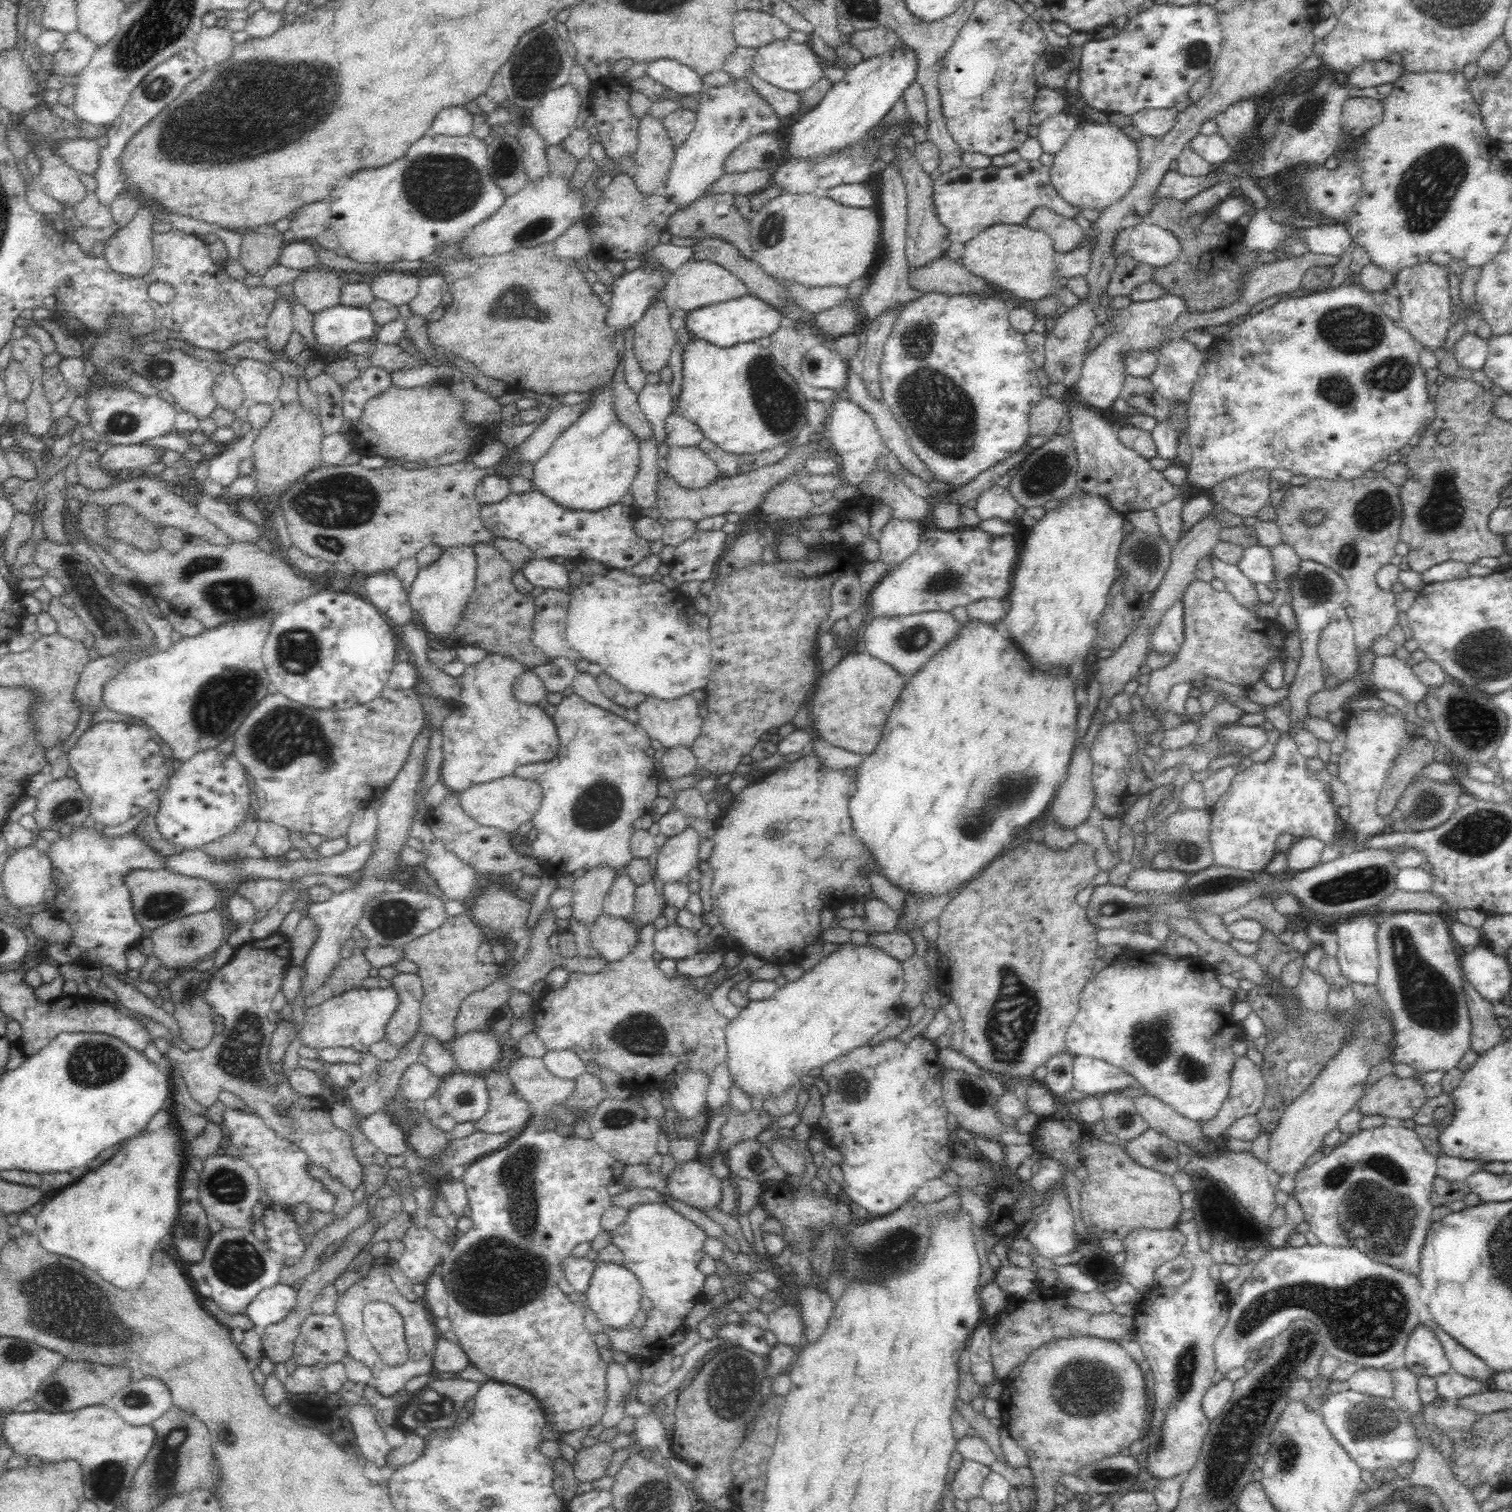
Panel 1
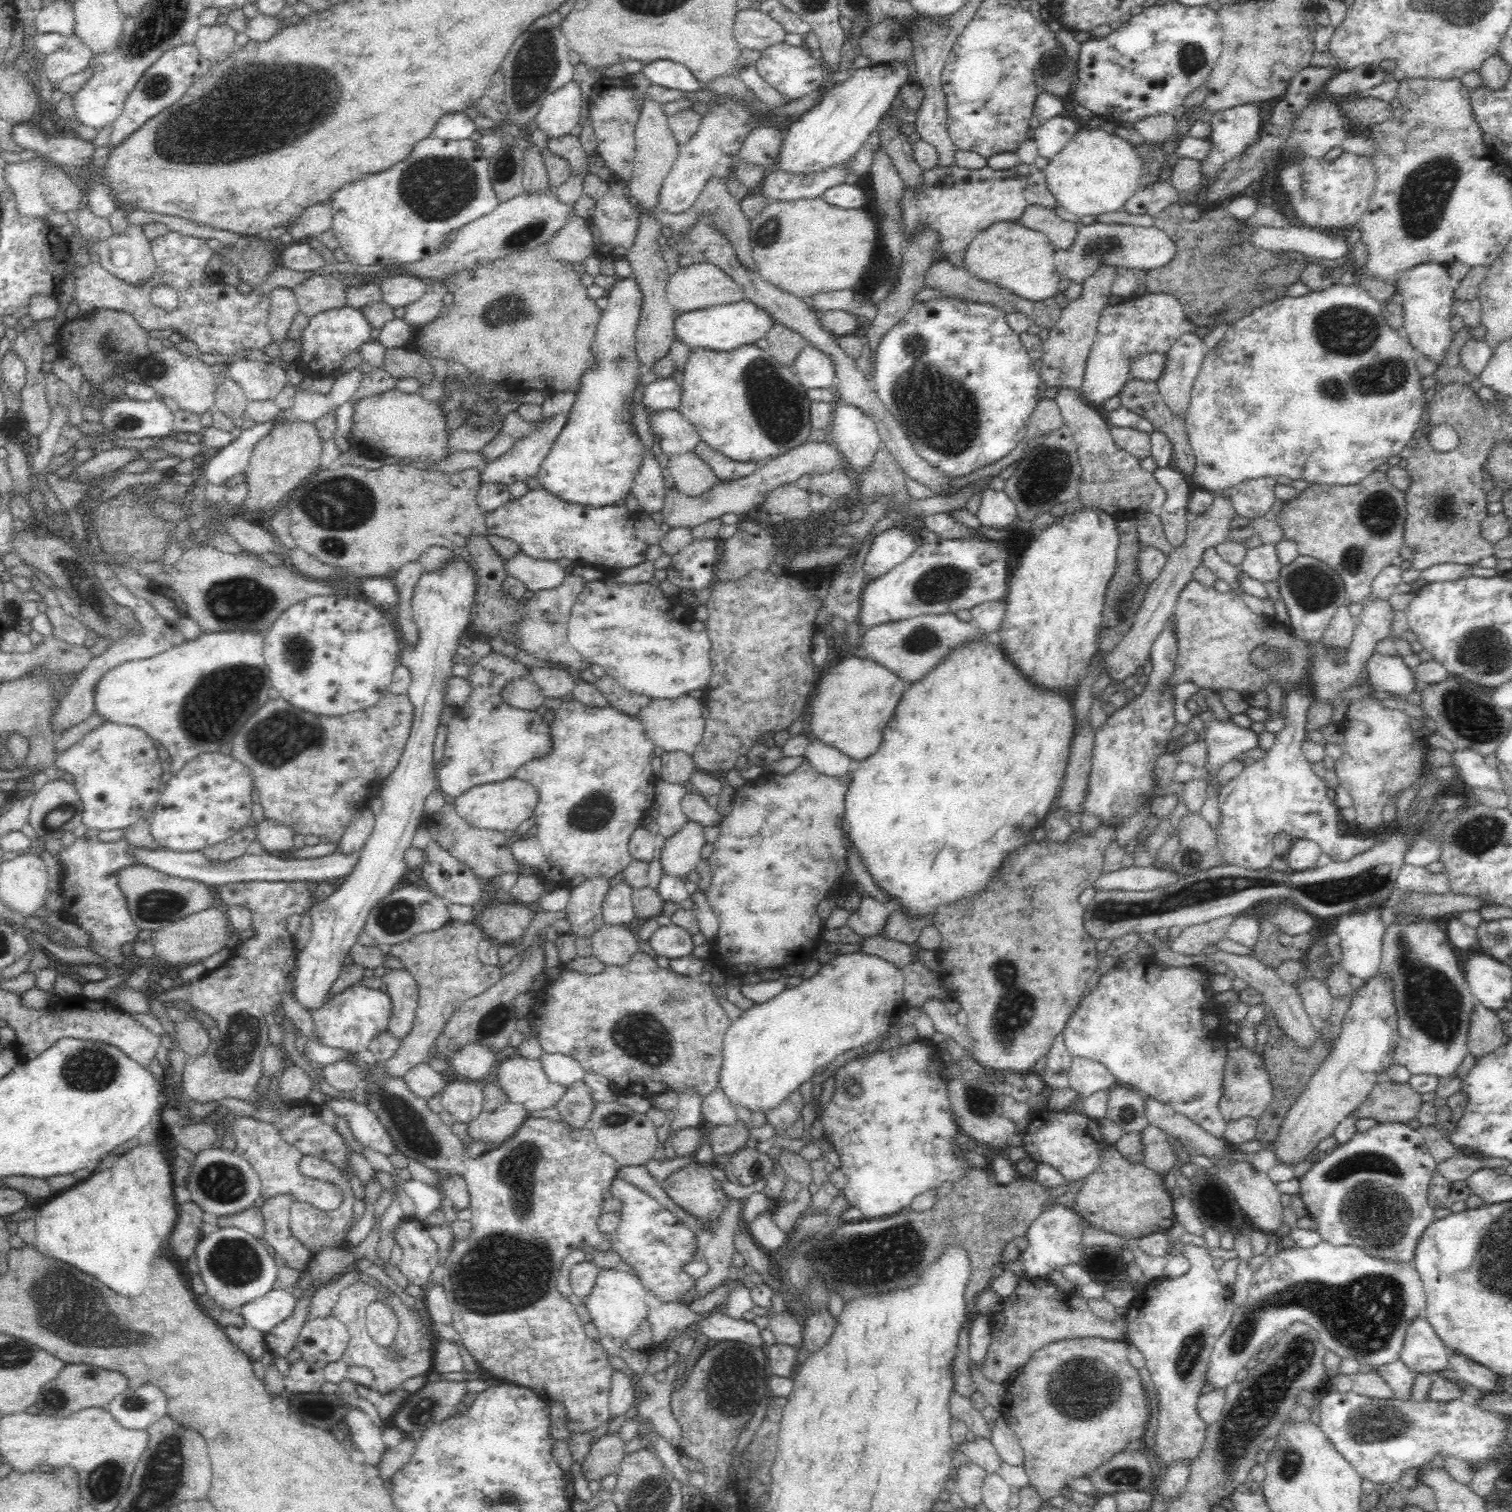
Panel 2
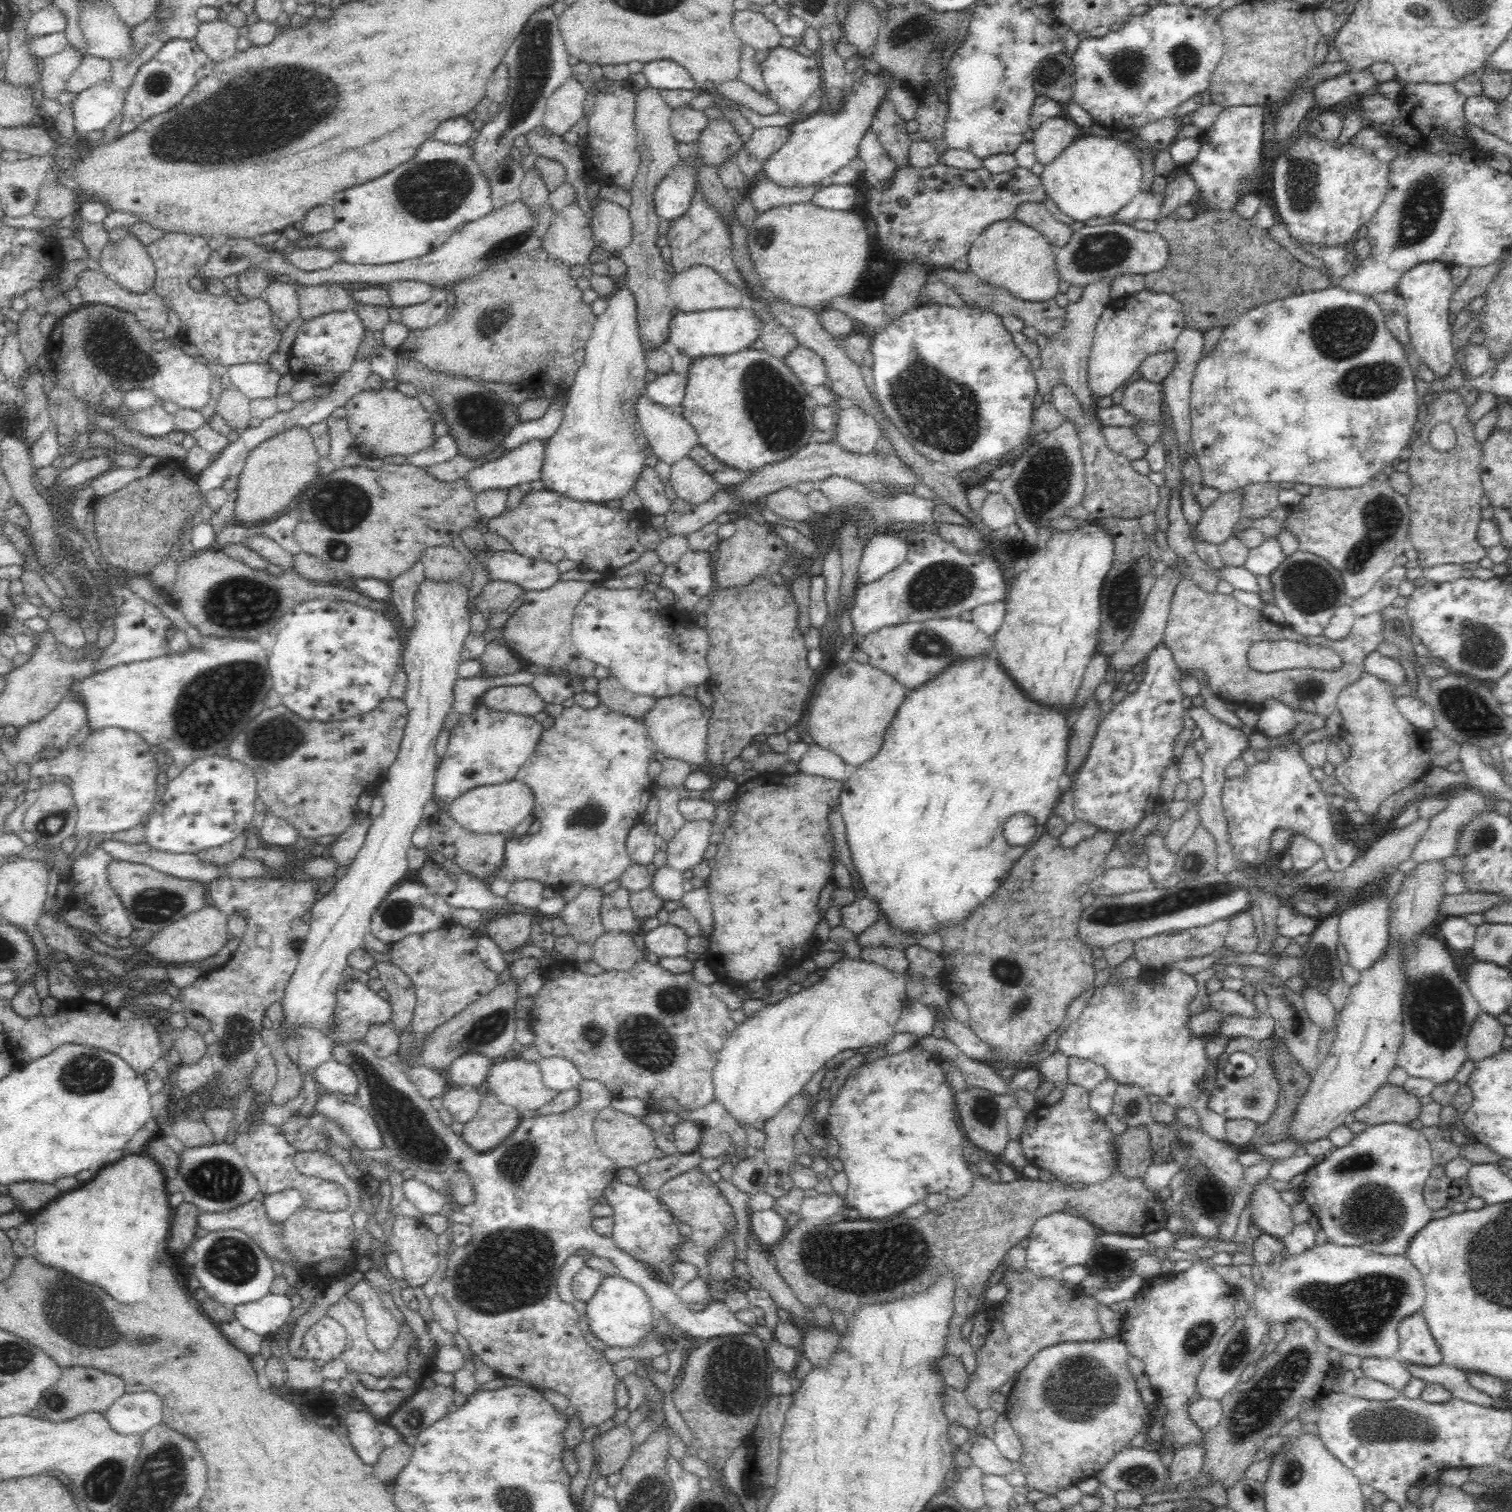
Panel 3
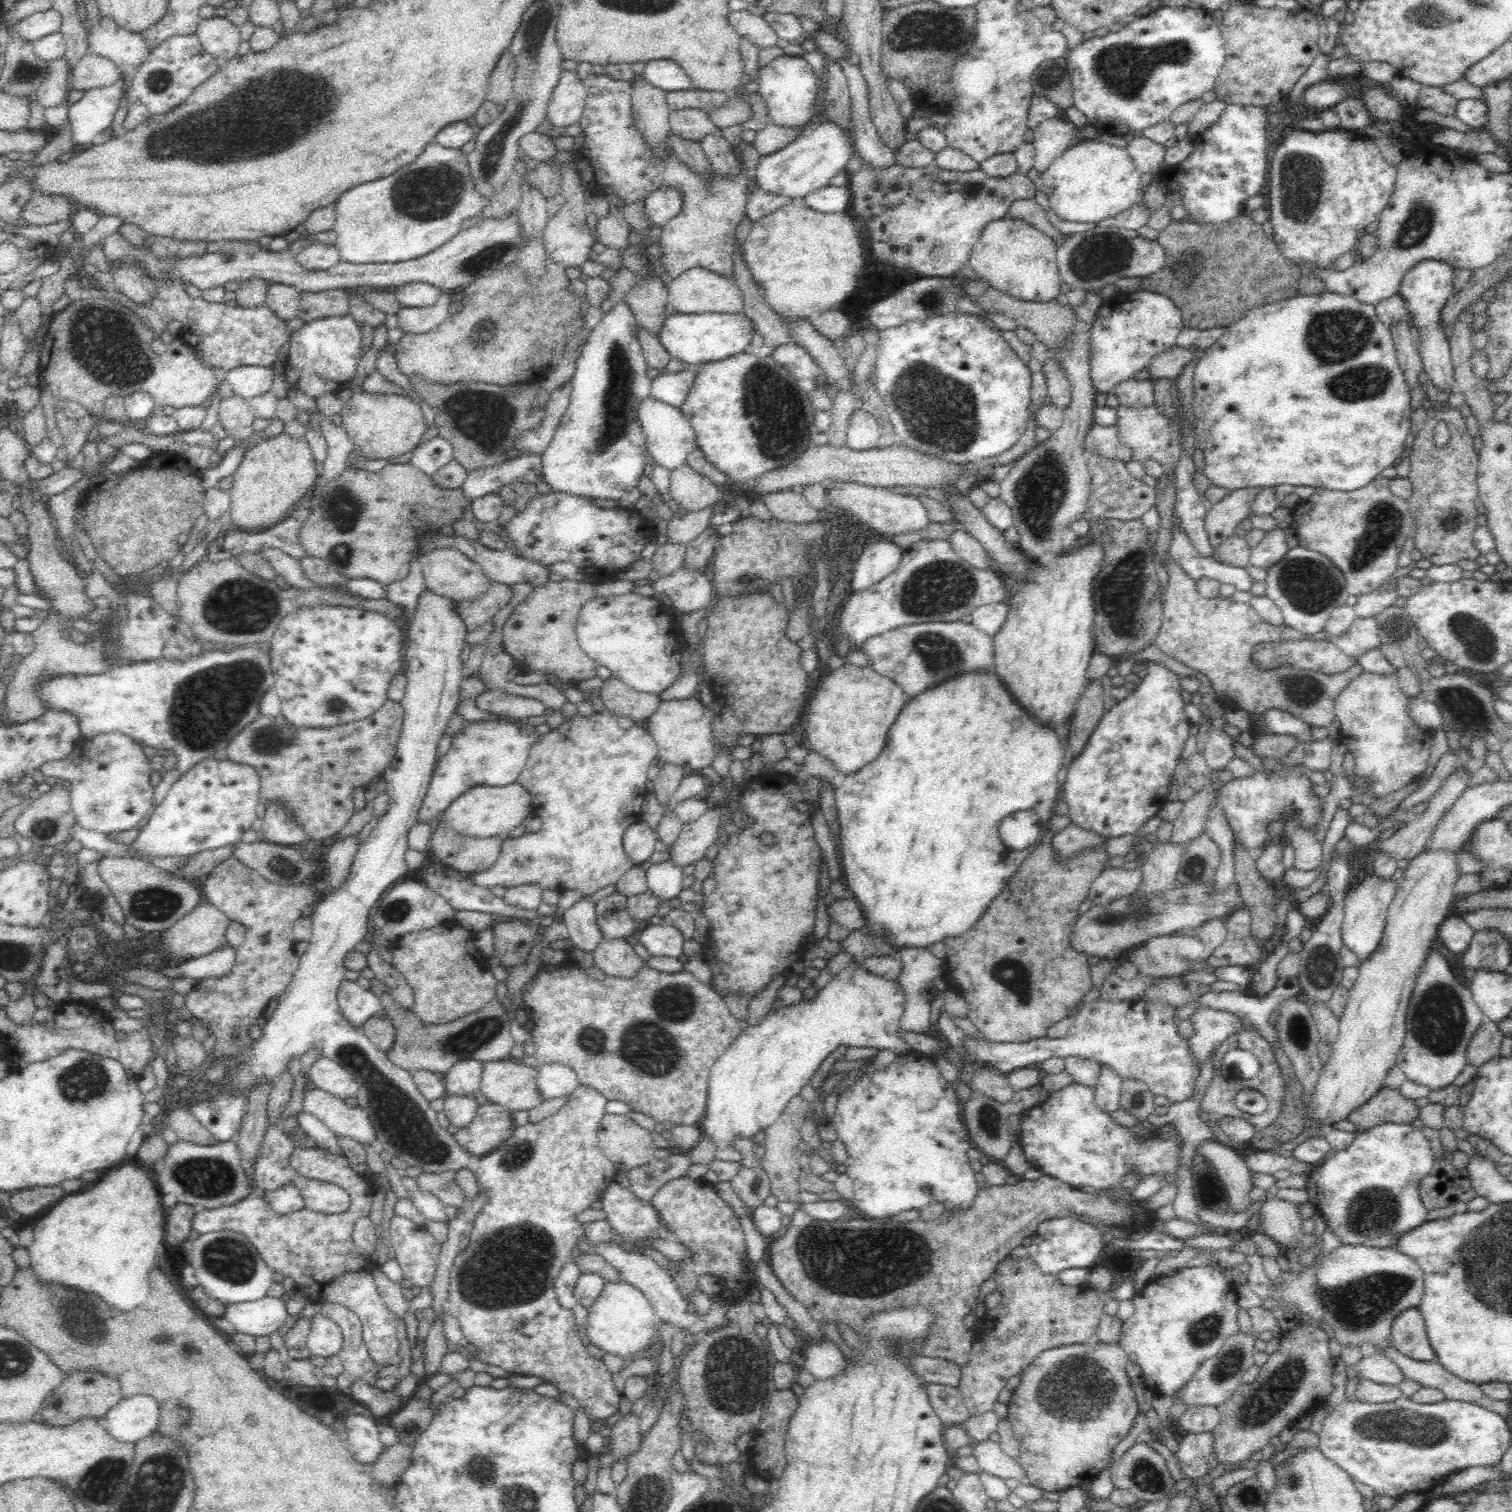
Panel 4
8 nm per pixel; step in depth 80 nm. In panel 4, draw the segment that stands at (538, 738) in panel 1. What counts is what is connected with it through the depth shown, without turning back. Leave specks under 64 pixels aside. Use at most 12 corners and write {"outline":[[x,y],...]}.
{"outline":[[527,719],[466,721],[433,769],[416,823],[471,788],[516,782]]}

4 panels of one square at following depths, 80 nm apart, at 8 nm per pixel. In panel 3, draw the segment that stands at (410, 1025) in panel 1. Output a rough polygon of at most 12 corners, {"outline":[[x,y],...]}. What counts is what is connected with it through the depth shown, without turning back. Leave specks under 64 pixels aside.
{"outline":[[374,960],[398,1033],[412,1022],[414,985],[392,962]]}

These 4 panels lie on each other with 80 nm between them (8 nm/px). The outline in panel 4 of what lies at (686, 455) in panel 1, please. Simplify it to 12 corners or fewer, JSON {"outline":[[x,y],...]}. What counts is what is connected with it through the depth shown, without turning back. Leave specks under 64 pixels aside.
{"outline":[[686,463],[671,472],[668,492],[690,512],[720,498],[718,485]]}

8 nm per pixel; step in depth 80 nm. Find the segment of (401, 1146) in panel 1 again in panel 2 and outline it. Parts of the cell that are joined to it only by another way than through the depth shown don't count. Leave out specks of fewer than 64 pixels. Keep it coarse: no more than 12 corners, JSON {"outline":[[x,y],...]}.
{"outline":[[349,1097],[325,1102],[364,1148],[390,1154],[378,1118]]}

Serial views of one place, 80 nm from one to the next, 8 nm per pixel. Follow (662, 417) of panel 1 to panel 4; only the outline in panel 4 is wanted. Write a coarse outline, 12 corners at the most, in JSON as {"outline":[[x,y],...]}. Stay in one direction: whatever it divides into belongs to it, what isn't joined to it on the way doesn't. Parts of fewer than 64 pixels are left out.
{"outline":[[696,368],[659,373],[651,396],[682,406]]}

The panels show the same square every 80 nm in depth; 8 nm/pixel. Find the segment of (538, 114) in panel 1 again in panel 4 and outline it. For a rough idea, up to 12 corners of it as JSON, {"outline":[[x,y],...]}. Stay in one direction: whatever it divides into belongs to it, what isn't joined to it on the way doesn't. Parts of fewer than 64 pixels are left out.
{"outline":[[562,70],[547,104],[554,127],[580,122],[587,88]]}

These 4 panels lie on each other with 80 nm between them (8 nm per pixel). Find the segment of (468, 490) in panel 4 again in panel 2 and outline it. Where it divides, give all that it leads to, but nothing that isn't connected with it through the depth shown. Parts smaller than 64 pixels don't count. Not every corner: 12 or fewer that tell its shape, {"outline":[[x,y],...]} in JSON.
{"outline":[[567,416],[480,467],[480,484],[510,485],[537,476]]}

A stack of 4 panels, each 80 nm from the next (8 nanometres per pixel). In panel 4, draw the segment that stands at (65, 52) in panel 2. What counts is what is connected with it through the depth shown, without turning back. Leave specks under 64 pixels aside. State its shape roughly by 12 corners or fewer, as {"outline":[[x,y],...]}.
{"outline":[[49,62],[49,73],[32,96],[44,110],[62,105],[68,64]]}

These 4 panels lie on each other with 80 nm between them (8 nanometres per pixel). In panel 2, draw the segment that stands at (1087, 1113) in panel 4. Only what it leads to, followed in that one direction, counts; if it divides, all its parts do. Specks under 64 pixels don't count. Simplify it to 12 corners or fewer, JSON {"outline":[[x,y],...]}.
{"outline":[[1075,1103],[1034,1111],[1021,1147],[1066,1182],[1100,1172],[1099,1122]]}

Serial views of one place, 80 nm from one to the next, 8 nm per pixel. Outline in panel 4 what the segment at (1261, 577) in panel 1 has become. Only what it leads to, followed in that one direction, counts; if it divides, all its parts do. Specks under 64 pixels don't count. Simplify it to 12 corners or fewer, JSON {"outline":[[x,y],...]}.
{"outline":[[1284,529],[1265,532],[1249,563],[1270,568],[1289,551]]}

